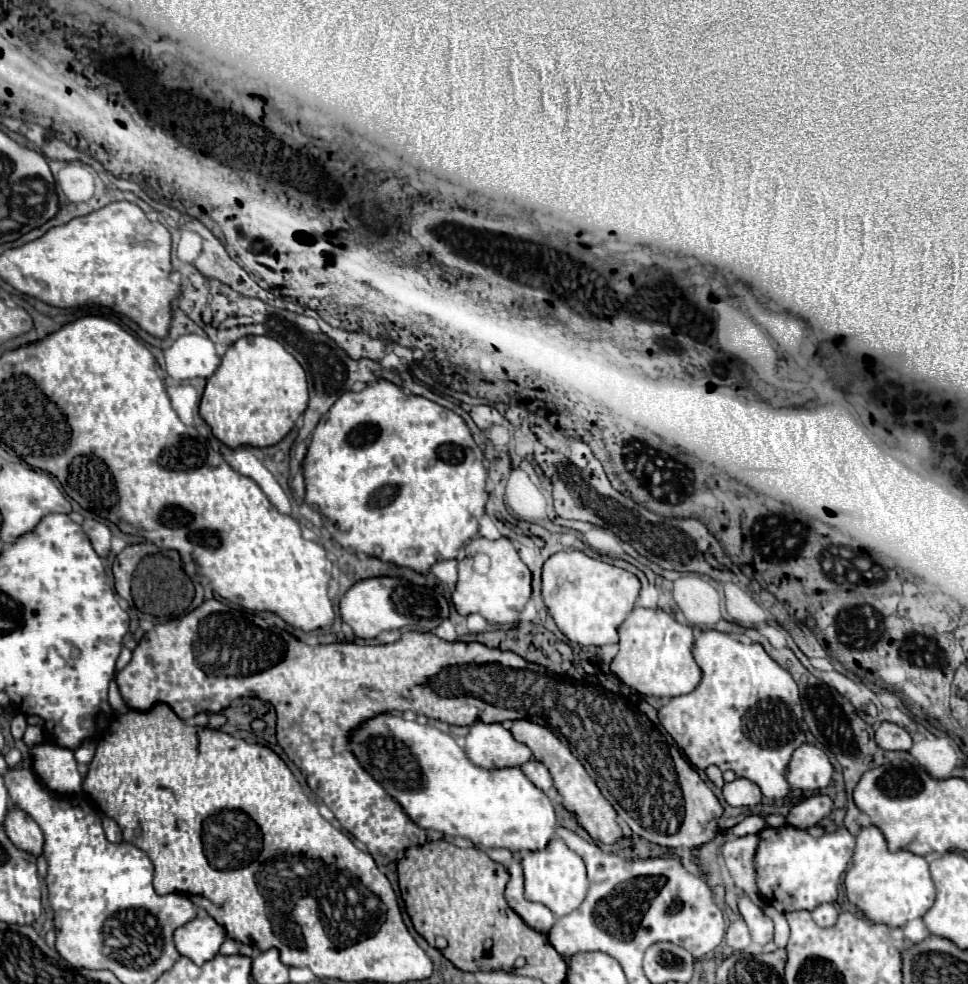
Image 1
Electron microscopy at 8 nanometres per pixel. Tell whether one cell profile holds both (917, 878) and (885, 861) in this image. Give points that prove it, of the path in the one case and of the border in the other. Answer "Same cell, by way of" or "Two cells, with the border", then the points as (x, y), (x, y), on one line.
Same cell, by way of (898, 873)

